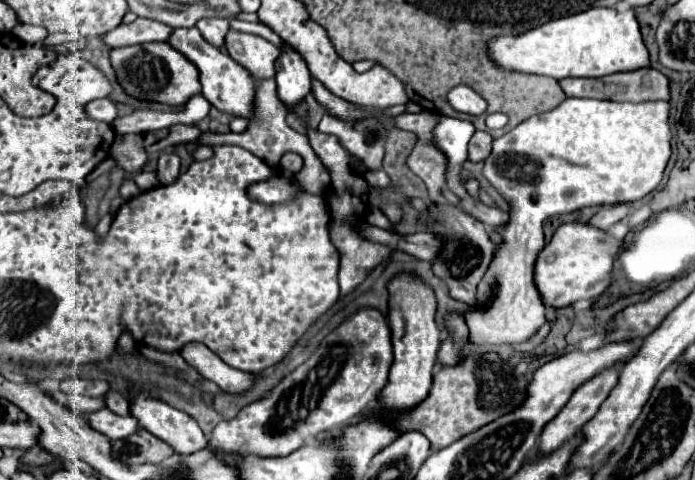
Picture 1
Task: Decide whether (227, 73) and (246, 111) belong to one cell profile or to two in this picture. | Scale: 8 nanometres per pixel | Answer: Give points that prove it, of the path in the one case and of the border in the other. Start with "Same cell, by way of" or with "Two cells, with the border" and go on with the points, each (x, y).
Same cell, by way of (233, 100)

